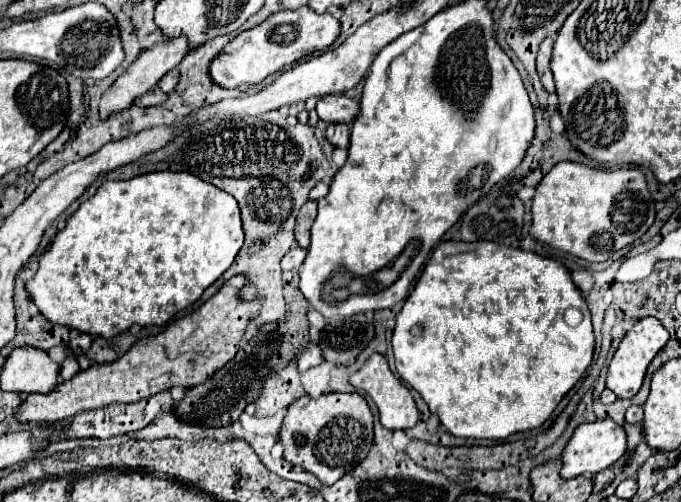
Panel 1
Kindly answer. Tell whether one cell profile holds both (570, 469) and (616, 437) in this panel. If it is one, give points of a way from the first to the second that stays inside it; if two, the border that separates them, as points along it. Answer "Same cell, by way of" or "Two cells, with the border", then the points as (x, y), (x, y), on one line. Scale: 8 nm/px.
Same cell, by way of (592, 458)

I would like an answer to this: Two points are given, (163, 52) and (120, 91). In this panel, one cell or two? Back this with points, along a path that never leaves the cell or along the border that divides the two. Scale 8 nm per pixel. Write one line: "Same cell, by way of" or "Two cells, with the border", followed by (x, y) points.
Same cell, by way of (139, 69)

